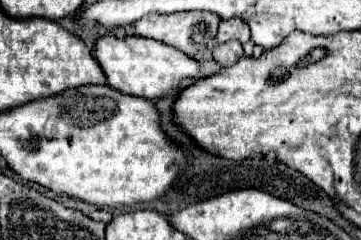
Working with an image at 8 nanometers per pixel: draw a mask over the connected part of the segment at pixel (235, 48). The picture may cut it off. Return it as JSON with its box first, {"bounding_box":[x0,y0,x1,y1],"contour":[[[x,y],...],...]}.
{"bounding_box":[211,42,243,66],"contour":[[[223,42],[223,44],[217,44],[211,52],[213,52],[215,62],[219,62],[221,66],[231,66],[241,58],[243,46],[237,42]]]}

